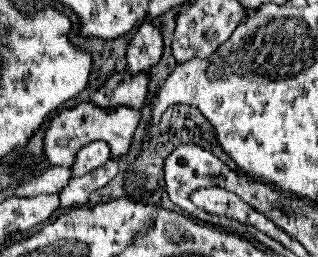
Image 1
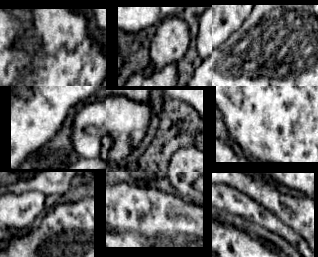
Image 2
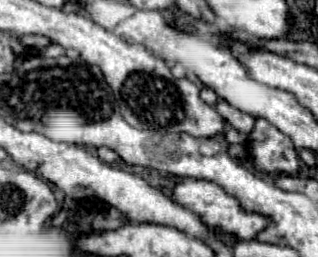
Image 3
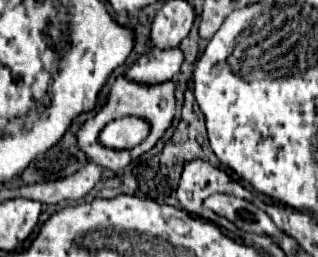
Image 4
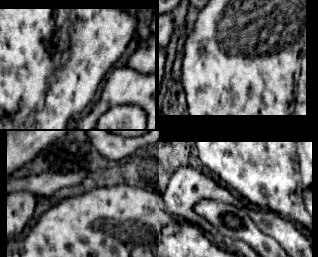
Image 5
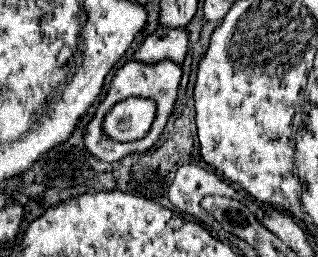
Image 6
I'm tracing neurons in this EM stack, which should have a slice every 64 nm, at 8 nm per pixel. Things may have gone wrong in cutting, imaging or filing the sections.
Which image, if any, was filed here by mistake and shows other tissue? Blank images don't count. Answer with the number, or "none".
3

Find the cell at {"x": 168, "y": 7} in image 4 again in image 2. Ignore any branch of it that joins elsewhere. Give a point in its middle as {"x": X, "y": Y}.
{"x": 172, "y": 39}

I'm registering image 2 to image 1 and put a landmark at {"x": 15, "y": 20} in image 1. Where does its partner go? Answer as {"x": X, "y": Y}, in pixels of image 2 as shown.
{"x": 23, "y": 23}

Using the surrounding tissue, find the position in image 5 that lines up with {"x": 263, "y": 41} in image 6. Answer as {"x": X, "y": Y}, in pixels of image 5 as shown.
{"x": 254, "y": 20}

